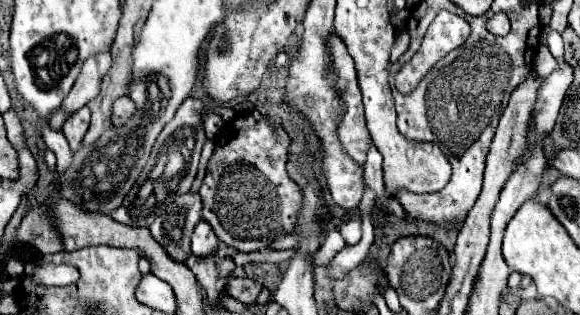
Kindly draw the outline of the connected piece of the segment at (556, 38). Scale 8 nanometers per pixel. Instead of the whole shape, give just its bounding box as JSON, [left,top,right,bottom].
[542,31,564,60]

